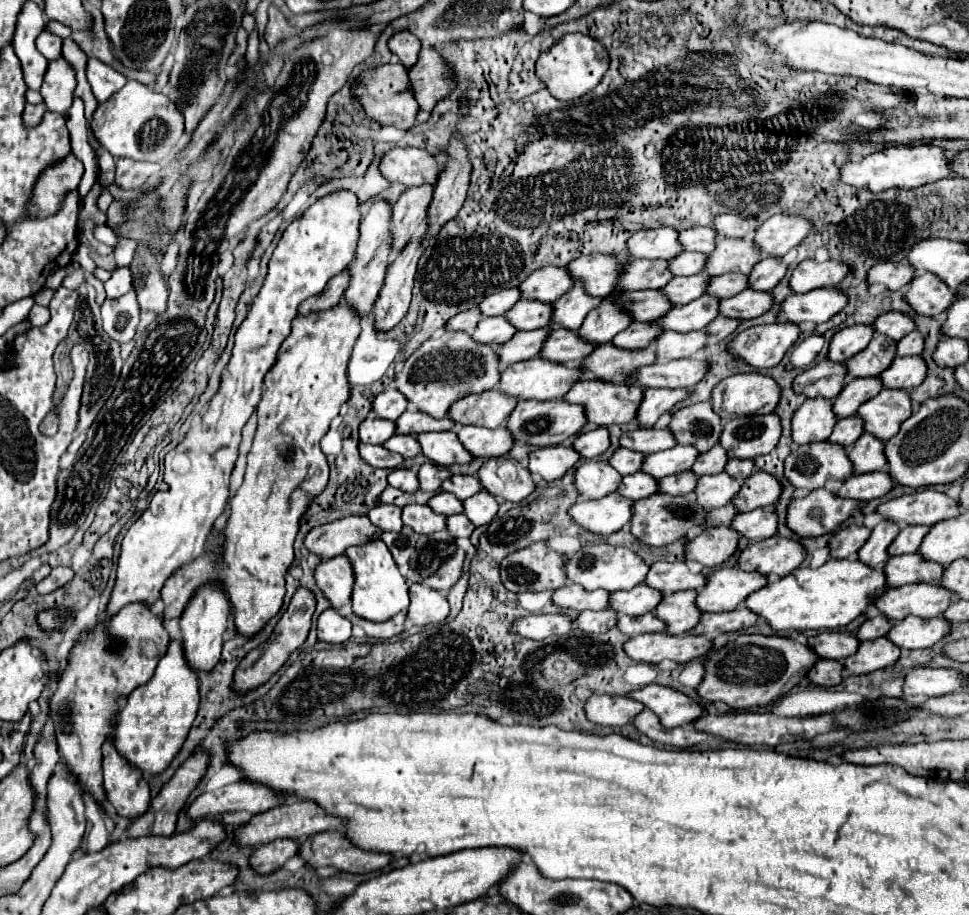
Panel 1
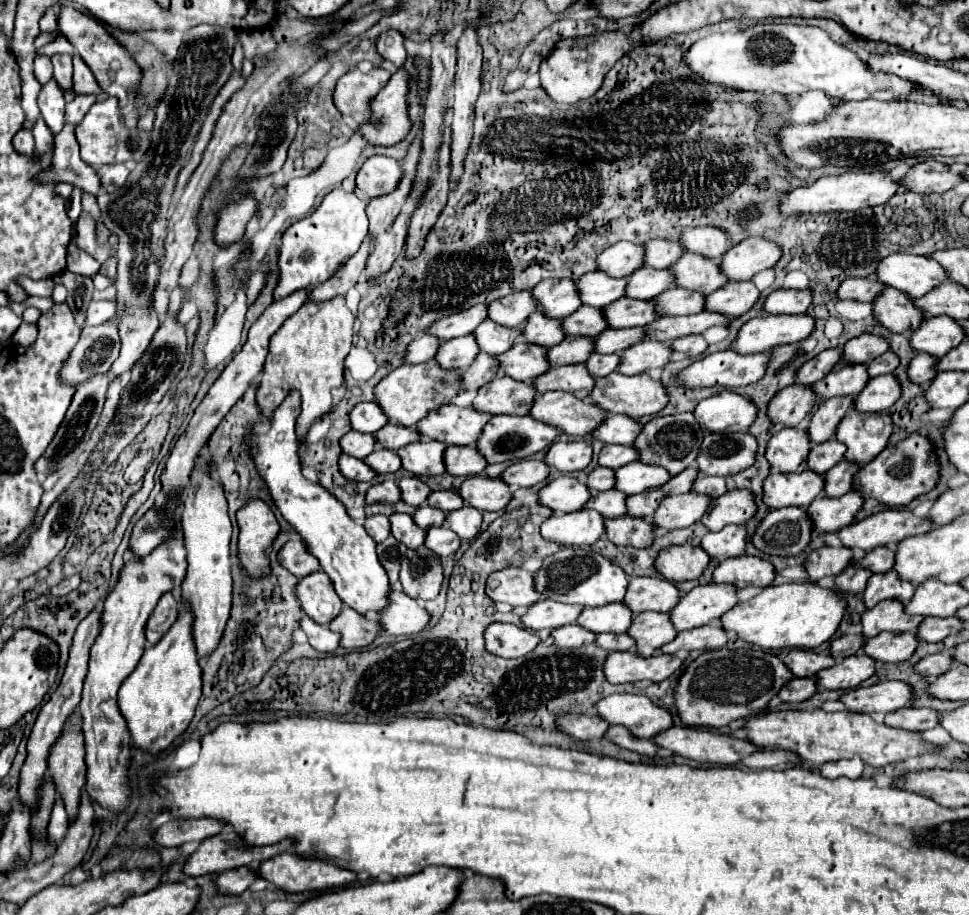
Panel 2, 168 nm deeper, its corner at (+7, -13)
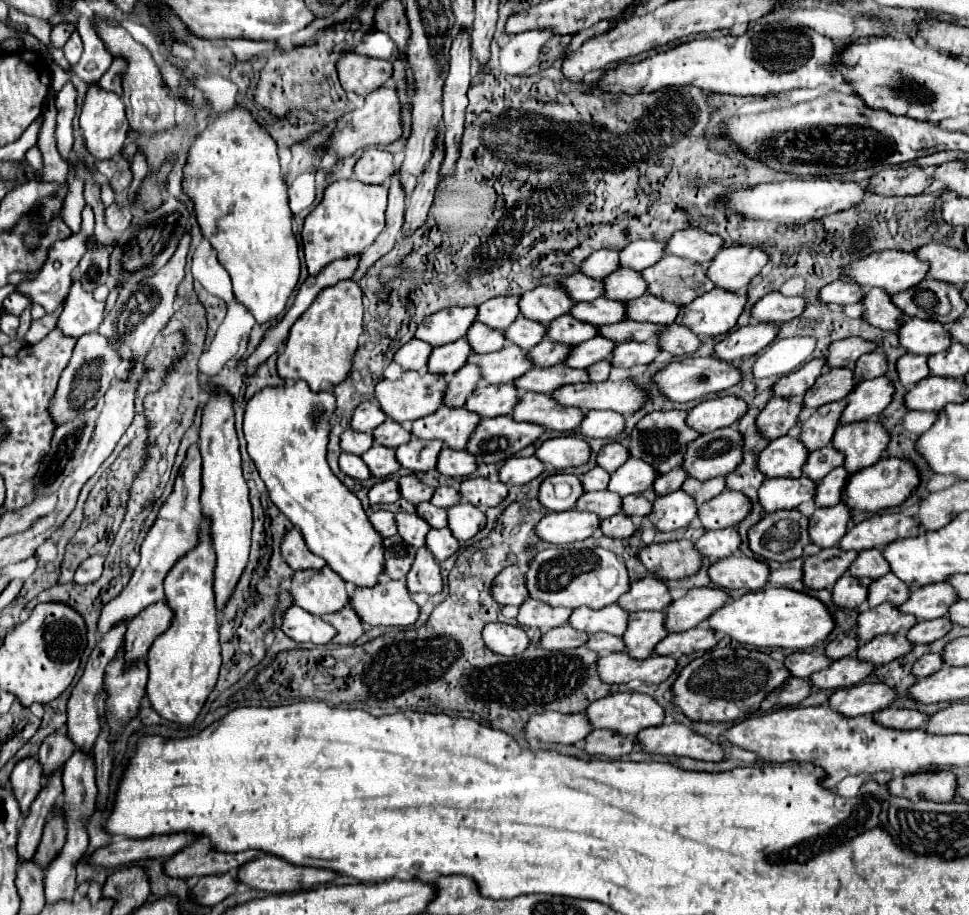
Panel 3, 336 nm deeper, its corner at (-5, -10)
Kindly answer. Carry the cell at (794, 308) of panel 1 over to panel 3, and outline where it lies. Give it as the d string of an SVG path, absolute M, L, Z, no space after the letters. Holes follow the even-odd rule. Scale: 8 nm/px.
M750 321L746 327L738 327L724 341L720 341L714 347L714 355L726 363L732 363L748 355L758 355L776 339L778 331L780 331L780 325L776 323Z

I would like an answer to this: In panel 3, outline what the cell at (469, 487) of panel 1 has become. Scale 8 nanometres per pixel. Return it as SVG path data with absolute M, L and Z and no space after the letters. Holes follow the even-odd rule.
M438 487L434 491L434 497L432 501L436 507L444 507L444 509L450 509L454 507L456 503L460 503L460 493L454 489L454 487Z

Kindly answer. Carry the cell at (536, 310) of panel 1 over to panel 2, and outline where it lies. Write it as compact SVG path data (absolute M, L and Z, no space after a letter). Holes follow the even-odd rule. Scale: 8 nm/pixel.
M484 320L474 330L474 338L476 338L476 344L480 346L480 352L486 352L490 356L496 356L496 354L502 354L504 350L508 350L518 336L520 336L518 330L500 326L492 320Z

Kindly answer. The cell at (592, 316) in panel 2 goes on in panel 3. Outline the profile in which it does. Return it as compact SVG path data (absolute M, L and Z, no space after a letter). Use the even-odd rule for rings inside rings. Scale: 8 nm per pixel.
M562 315L560 319L554 319L548 327L548 337L558 341L558 343L568 343L568 345L580 345L582 341L588 341L598 335L598 327L592 323L580 321L572 315Z

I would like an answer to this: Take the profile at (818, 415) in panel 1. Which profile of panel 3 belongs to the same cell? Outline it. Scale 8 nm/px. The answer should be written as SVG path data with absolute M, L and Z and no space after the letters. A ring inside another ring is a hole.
M784 435L768 443L768 447L760 453L758 467L760 471L764 471L766 477L800 477L808 455L810 451L800 439ZM770 471L780 471L780 473L770 475ZM792 471L798 471L798 473L792 473Z

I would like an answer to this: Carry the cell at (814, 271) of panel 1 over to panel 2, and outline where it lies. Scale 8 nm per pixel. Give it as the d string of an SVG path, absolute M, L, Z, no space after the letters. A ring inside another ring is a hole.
M774 290L764 302L766 314L804 314L812 302L810 290Z

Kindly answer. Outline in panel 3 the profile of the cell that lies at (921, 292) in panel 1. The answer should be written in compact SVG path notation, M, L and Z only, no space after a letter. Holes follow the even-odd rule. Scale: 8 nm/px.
M870 289L862 303L866 305L864 317L868 323L874 327L882 327L884 331L898 331L904 319L904 313L892 303L892 297L886 291L880 289Z

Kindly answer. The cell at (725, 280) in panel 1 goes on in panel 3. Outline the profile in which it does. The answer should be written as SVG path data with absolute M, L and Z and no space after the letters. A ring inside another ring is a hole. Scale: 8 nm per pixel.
M642 295L628 303L628 319L632 321L648 321L648 323L664 323L670 325L676 321L680 313L680 305L668 303L656 295Z

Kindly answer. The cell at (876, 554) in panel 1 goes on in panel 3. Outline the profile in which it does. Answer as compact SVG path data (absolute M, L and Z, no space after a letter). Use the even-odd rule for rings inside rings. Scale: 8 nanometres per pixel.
M846 573L836 581L836 585L832 589L832 599L840 607L858 609L868 597L870 583L872 583L872 579L868 579L868 577L858 579L858 577L852 577Z

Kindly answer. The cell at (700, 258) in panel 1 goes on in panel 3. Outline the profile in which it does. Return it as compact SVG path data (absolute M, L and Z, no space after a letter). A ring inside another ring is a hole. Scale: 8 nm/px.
M622 267L604 279L606 283L606 297L618 301L632 301L638 299L648 291L648 283L640 271Z

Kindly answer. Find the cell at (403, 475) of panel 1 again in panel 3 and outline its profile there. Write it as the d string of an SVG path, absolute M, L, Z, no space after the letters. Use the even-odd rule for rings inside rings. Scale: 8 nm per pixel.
M384 479L370 489L368 497L370 497L370 503L376 505L376 503L394 503L402 495L400 495L400 487L396 479Z

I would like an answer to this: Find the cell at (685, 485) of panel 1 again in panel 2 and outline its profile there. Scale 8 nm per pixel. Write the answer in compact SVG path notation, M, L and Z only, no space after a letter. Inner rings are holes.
M646 490L634 496L626 498L626 506L628 506L628 516L632 518L652 518L654 510L658 508L658 504L664 500L664 492L662 490Z

